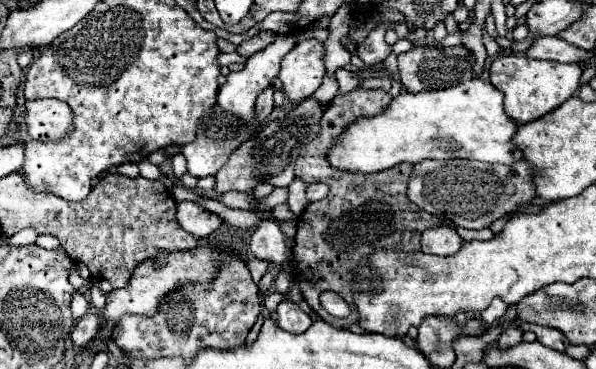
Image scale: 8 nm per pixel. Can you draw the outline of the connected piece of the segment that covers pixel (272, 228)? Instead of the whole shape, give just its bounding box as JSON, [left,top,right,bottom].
[251,221,287,265]

